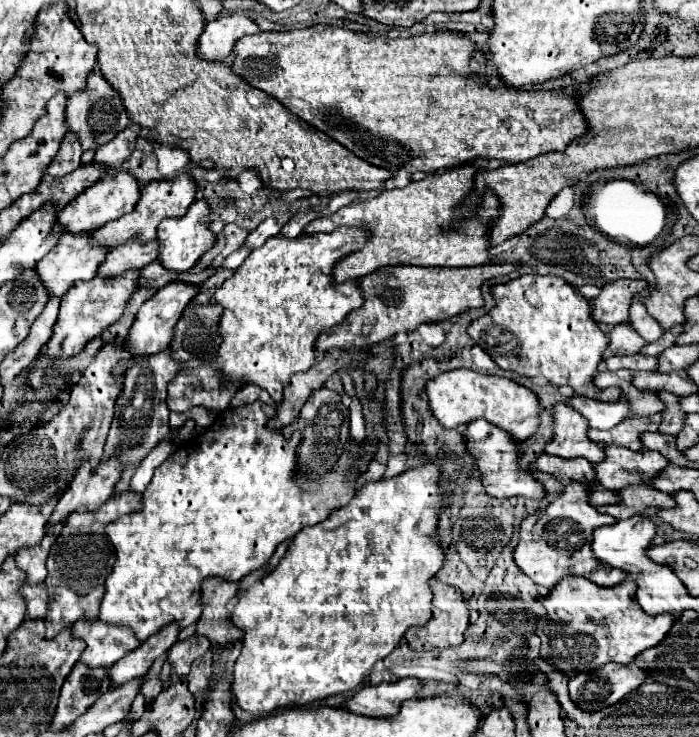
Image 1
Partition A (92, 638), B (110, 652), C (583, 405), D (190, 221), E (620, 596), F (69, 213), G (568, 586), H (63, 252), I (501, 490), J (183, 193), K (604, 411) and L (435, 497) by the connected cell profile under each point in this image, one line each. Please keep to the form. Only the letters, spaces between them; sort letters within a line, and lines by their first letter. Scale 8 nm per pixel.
A B
C K
D
E G
F
H
I
J
L

